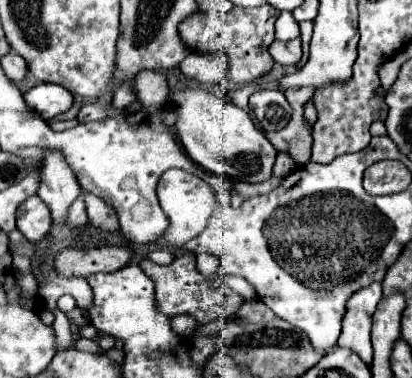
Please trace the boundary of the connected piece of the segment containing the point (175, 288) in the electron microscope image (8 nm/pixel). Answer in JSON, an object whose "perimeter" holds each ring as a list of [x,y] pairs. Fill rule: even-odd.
{"perimeter":[[[180,255],[176,257],[170,265],[162,267],[156,265],[148,259],[140,261],[142,271],[156,283],[156,309],[168,317],[176,317],[176,315],[190,315],[192,319],[196,319],[200,325],[206,325],[208,321],[216,321],[222,317],[230,317],[240,303],[244,301],[238,293],[234,293],[232,289],[212,289],[212,281],[208,281],[204,275],[198,273],[196,269],[196,257],[194,255]]]}

